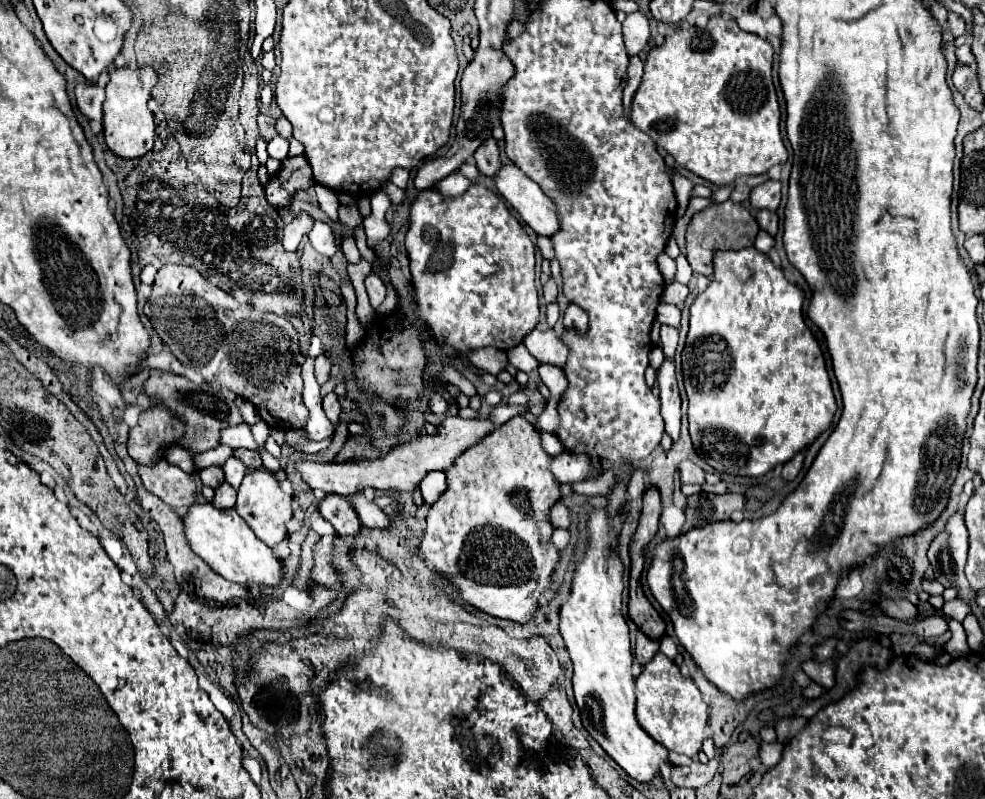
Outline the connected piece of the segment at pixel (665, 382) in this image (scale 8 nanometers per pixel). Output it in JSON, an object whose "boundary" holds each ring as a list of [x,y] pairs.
{"boundary":[[[666,358],[658,368],[658,388],[660,388],[662,418],[666,422],[666,432],[676,442],[680,434],[680,394],[676,382],[676,366],[672,358]]]}

